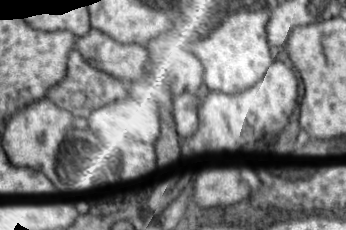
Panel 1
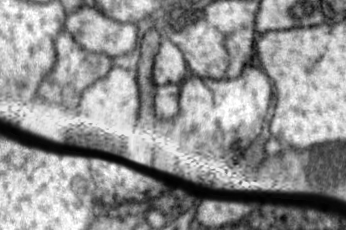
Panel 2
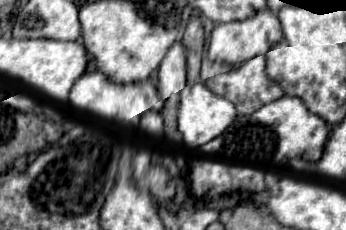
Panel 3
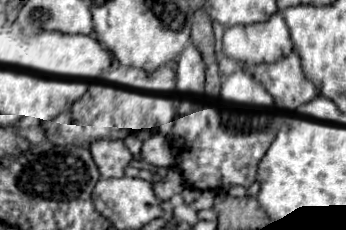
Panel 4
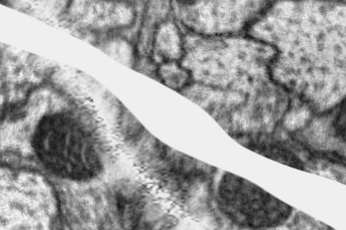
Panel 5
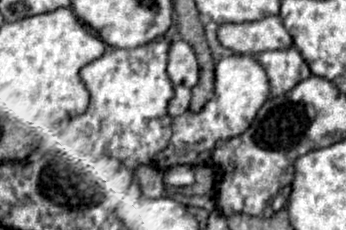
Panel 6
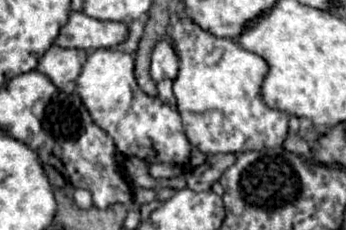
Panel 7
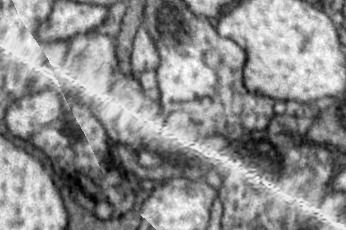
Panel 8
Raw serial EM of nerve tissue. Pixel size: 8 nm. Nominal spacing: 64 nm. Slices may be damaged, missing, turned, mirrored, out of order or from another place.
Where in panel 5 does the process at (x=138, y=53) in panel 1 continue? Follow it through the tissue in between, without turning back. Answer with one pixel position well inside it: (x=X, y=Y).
(x=85, y=10)

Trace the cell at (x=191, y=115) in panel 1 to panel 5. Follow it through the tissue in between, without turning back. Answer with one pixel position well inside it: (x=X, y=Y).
(x=175, y=78)

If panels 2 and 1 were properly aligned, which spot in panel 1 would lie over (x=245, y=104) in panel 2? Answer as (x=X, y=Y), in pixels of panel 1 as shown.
(x=270, y=96)

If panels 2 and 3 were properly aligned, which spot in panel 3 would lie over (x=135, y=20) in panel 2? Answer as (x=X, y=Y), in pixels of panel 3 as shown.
(x=212, y=17)

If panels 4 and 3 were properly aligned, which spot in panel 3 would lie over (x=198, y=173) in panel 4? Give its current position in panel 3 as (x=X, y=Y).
(x=209, y=179)

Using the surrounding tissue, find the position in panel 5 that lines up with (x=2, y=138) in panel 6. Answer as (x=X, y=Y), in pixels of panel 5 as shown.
(x=337, y=126)

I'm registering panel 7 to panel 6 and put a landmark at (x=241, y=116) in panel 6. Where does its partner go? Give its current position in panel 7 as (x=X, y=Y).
(x=106, y=110)

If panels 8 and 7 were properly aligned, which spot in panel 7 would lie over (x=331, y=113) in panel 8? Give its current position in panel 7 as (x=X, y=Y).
(x=343, y=131)

